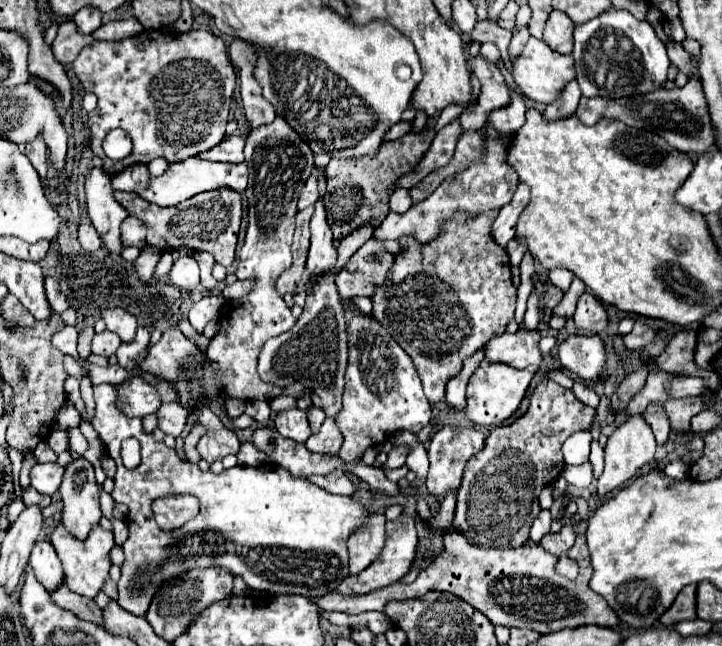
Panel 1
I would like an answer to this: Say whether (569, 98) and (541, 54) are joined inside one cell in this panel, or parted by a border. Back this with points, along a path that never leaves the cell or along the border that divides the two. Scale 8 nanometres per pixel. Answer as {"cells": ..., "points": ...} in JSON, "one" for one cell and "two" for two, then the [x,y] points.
{"cells":"two","points":[[545,105],[555,100],[557,94],[560,93],[567,82],[576,79]]}

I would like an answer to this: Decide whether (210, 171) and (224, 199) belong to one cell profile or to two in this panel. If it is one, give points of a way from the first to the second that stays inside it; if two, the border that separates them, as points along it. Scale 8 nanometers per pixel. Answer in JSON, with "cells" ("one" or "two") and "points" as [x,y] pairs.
{"cells":"two","points":[[135,195],[148,203],[169,207],[176,206],[201,192],[216,189],[233,189],[241,193]]}

